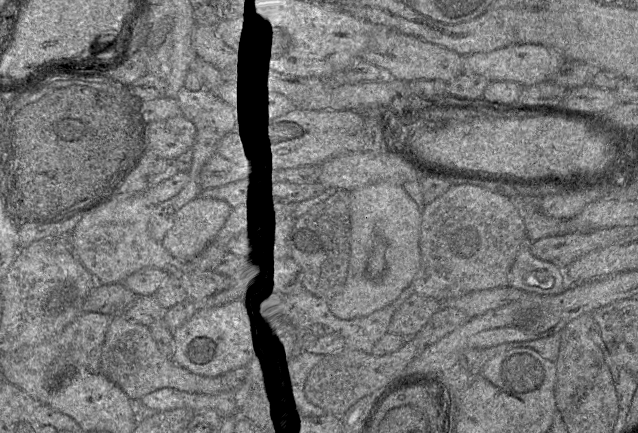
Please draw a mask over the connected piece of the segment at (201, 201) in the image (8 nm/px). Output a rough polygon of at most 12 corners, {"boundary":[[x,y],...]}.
{"boundary":[[197,196],[175,214],[162,239],[191,261],[215,238],[232,210]]}

